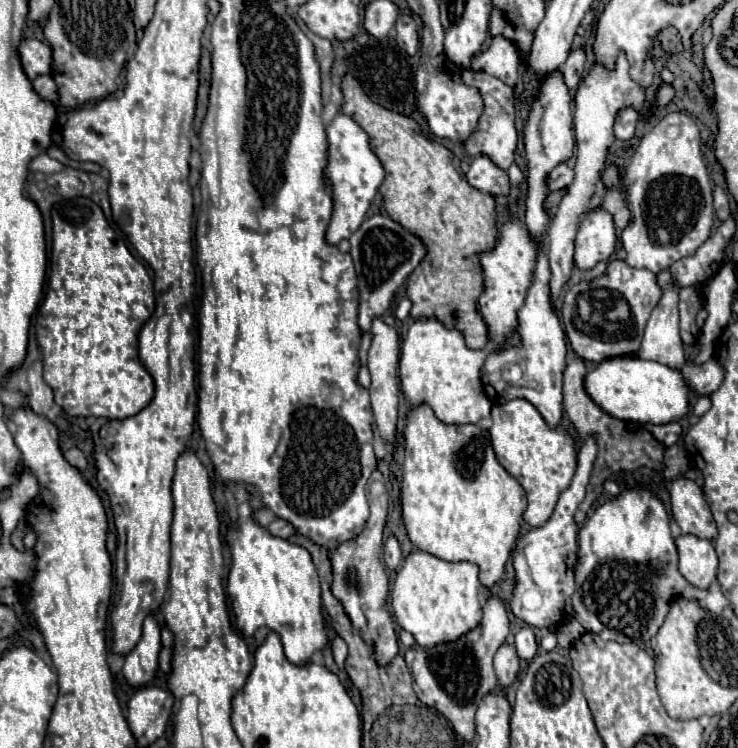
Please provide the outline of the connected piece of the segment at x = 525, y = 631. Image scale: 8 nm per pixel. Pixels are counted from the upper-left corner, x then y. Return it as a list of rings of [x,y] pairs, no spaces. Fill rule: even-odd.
[[[521,628],[517,634],[515,634],[515,642],[513,642],[515,650],[517,650],[517,656],[523,658],[523,660],[531,660],[537,652],[537,642],[535,642],[535,634],[531,628]]]

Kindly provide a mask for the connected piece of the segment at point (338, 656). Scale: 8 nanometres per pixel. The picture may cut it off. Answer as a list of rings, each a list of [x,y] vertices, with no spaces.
[[[337,636],[333,640],[333,656],[335,656],[335,662],[339,666],[339,670],[345,670],[345,658],[347,658],[347,644]]]

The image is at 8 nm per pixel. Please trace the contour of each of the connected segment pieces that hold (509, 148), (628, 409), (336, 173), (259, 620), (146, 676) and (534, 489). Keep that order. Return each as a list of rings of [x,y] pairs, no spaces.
[[[463,70],[461,72],[463,84],[477,88],[481,98],[483,98],[483,112],[479,116],[479,122],[471,136],[463,142],[465,154],[467,156],[489,156],[495,166],[501,170],[507,170],[513,164],[513,154],[517,146],[517,132],[515,132],[515,94],[513,88],[501,82],[495,76],[489,76],[487,72],[471,72]]]
[[[619,356],[619,358],[607,358],[601,364],[597,364],[593,370],[589,370],[585,374],[585,392],[589,392],[591,400],[597,400],[597,406],[605,412],[609,412],[611,416],[617,416],[619,420],[633,420],[637,424],[665,424],[665,422],[673,422],[679,420],[681,416],[685,416],[689,412],[689,392],[687,386],[683,382],[681,372],[671,370],[669,366],[663,366],[659,362],[651,362],[651,360],[641,360],[641,358],[633,358],[633,356]]]
[[[337,114],[333,124],[327,128],[327,144],[325,180],[333,194],[333,216],[327,228],[327,244],[337,246],[341,240],[349,238],[363,222],[383,180],[383,166],[369,148],[367,132],[345,114]]]
[[[249,502],[239,506],[239,524],[229,528],[227,542],[233,556],[233,566],[227,578],[227,594],[233,596],[233,612],[237,628],[253,636],[259,628],[275,630],[285,648],[289,662],[305,666],[317,650],[329,644],[327,626],[323,618],[321,590],[317,570],[305,548],[289,544],[283,538],[271,536],[251,518]]]
[[[147,616],[143,624],[143,636],[137,642],[137,646],[125,656],[123,664],[123,678],[129,686],[145,686],[153,680],[157,662],[159,662],[159,650],[161,650],[161,634],[159,634],[159,618]]]
[[[515,398],[507,404],[495,404],[491,408],[491,444],[497,454],[499,464],[525,488],[529,510],[525,510],[523,520],[531,526],[543,526],[559,500],[559,494],[571,484],[577,458],[571,436],[561,428],[549,428],[537,408],[523,398]]]

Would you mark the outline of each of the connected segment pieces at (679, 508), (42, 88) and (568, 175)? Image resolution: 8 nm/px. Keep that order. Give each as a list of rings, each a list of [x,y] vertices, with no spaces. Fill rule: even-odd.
[[[675,478],[671,482],[671,506],[673,518],[683,534],[693,534],[705,540],[713,540],[717,536],[711,510],[703,498],[701,488],[693,480]]]
[[[39,76],[39,78],[35,78],[33,80],[33,88],[37,90],[37,94],[41,98],[47,98],[49,102],[57,104],[57,86],[55,86],[55,82],[53,82],[51,76]]]
[[[563,162],[563,164],[555,166],[555,168],[551,170],[551,174],[547,176],[547,188],[549,188],[549,190],[561,190],[561,188],[567,188],[567,186],[571,186],[573,176],[575,176],[573,170]]]

